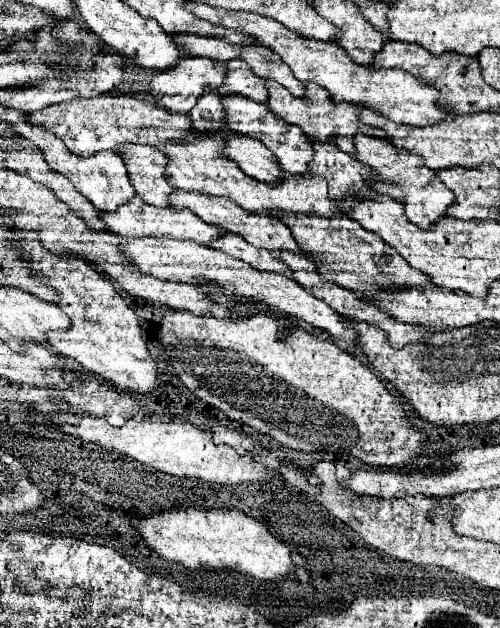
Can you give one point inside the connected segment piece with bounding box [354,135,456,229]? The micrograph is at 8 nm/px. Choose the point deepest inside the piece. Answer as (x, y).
(425, 197)

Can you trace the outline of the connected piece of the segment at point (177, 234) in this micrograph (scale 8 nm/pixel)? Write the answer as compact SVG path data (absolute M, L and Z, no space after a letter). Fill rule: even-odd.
M132 197L128 205L120 205L120 209L112 213L100 213L100 219L104 221L106 229L122 235L122 237L160 237L160 239L188 239L196 241L200 245L208 245L214 239L218 239L224 231L216 225L204 223L200 217L196 217L192 211L174 211L174 209L156 209L154 205L144 203L140 197Z

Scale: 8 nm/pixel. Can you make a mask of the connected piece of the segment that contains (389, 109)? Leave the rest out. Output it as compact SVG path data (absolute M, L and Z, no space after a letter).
M192 1L188 3L186 9L214 25L234 27L234 29L254 35L258 43L270 47L274 53L278 53L284 59L284 63L292 69L296 79L314 81L316 85L328 89L334 95L334 101L348 101L348 103L356 103L362 107L366 105L368 109L374 109L376 113L392 119L394 123L408 123L408 125L440 123L448 115L434 103L438 97L438 91L434 87L422 85L416 77L412 77L410 73L404 73L400 69L374 71L374 69L356 65L344 53L344 49L340 49L336 43L324 43L324 41L312 41L312 39L300 37L298 33L284 29L284 25L280 25L278 21L272 21L262 15L246 13L246 11L228 11L228 9L200 5L200 3L192 3Z

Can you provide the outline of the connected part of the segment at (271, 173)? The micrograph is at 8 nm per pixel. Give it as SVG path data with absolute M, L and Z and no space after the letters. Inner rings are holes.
M230 135L226 141L224 153L238 163L238 167L260 181L268 181L270 185L276 185L280 177L286 177L286 173L276 165L276 157L268 153L262 141L244 137L244 135Z

